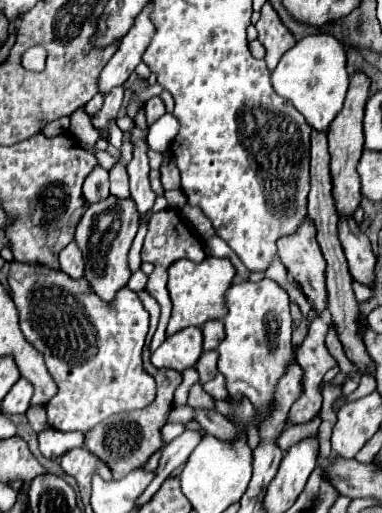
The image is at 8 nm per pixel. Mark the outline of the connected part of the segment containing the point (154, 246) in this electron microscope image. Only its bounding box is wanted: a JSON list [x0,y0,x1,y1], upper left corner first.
[141,209,205,351]

